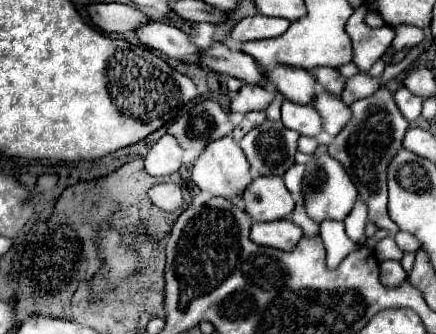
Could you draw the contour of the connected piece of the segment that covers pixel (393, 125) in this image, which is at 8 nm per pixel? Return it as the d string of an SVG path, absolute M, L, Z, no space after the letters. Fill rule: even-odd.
M379 88L373 96L361 98L349 108L353 110L353 118L335 136L333 144L329 146L329 154L343 164L353 184L357 186L359 196L367 202L369 220L377 224L377 228L387 228L391 234L395 234L399 228L387 214L387 164L401 148L401 142L409 124L399 112L399 108L395 106L393 94L387 88Z

